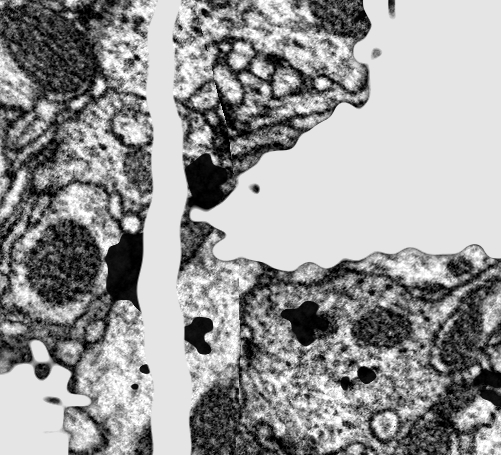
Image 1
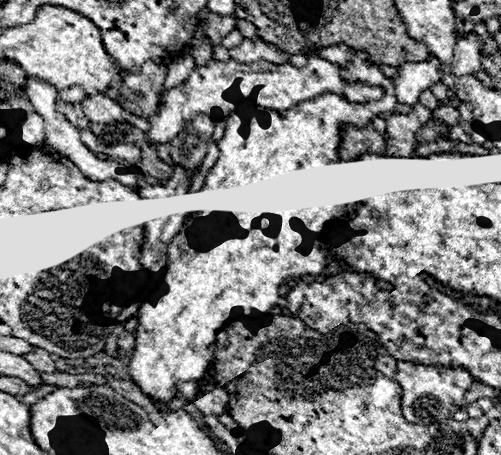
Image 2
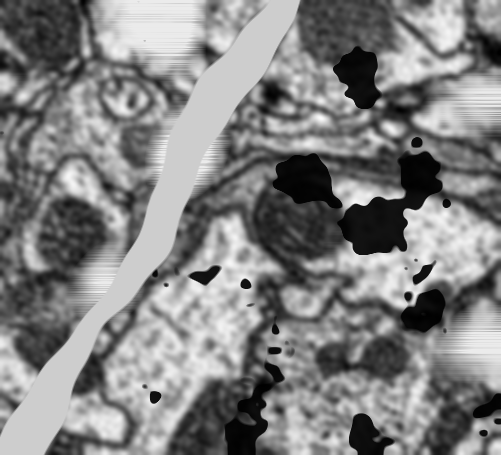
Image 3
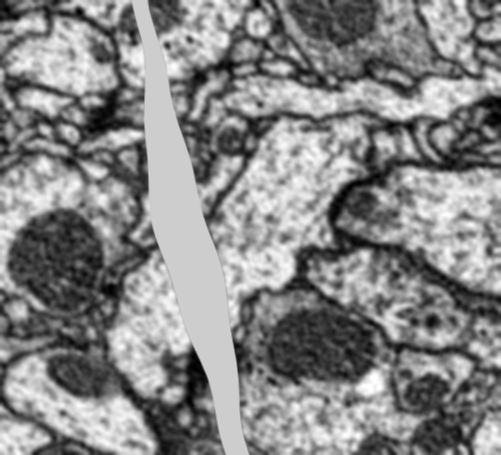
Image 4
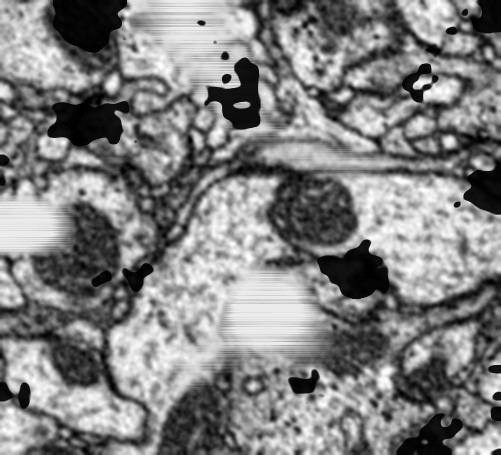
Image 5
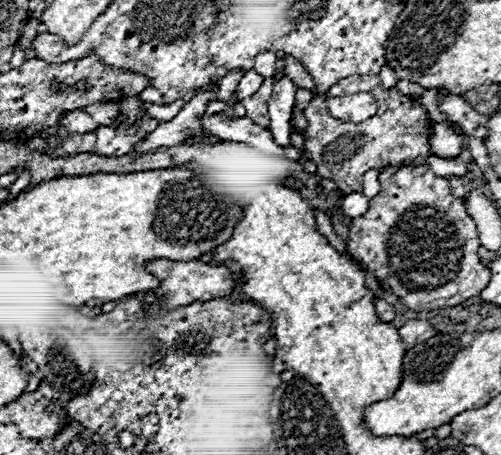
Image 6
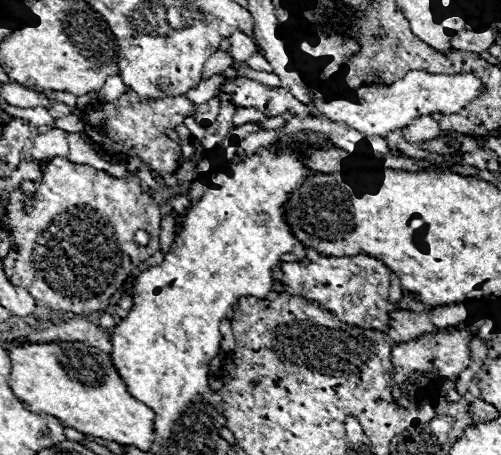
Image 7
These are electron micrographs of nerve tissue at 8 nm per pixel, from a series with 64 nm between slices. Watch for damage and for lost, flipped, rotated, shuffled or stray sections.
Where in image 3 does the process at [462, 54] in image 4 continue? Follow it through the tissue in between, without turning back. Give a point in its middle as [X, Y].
[434, 4]

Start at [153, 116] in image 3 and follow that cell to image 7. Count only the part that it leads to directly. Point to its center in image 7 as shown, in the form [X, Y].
[128, 128]

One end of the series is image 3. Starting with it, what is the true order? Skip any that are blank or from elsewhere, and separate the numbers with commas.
3, 1, 6, 5, 7, 4, 2

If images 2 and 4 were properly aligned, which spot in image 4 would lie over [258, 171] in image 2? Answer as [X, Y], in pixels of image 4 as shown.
[294, 175]

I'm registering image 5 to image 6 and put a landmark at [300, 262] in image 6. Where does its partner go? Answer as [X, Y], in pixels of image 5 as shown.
[200, 262]

